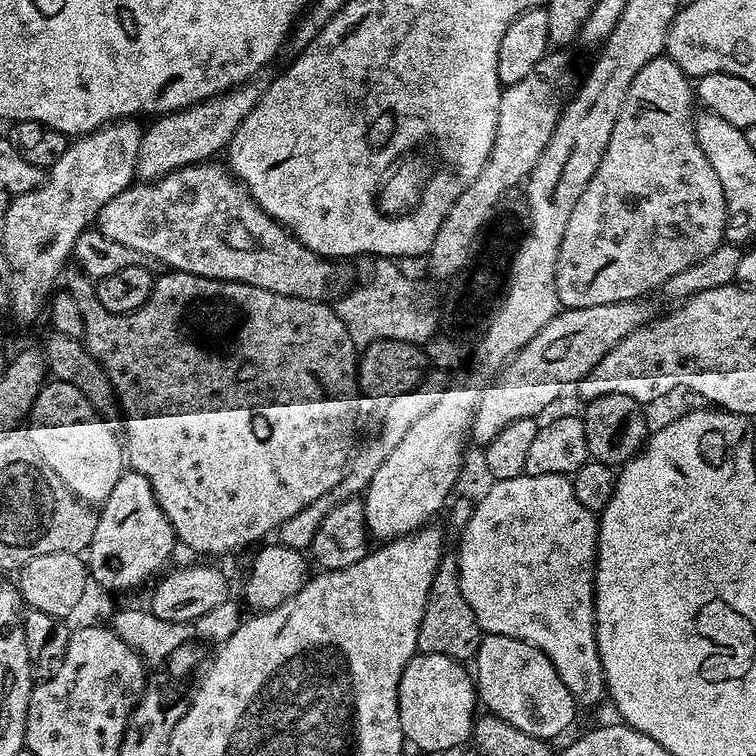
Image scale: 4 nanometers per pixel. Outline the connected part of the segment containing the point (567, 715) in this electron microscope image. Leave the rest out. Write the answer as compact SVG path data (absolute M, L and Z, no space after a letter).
M488 634L480 641L480 648L474 657L475 664L474 683L478 700L483 707L484 704L488 707L485 709L491 715L510 722L510 726L522 730L522 734L530 734L534 738L549 742L555 741L555 736L562 735L571 726L572 719L575 718L576 711L578 711L576 698L570 694L570 690L566 690L562 678L558 678L558 670L554 670L550 658L546 658L546 654L542 654L542 650L538 650L524 640Z

